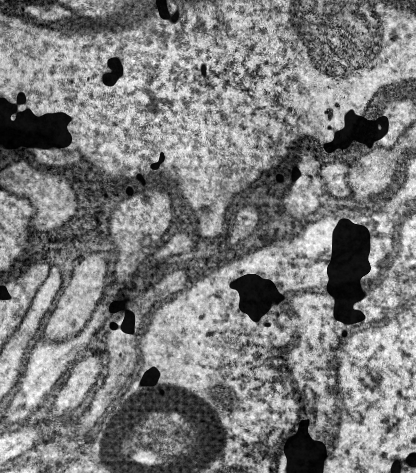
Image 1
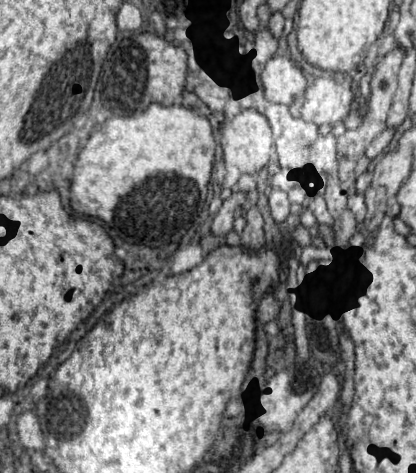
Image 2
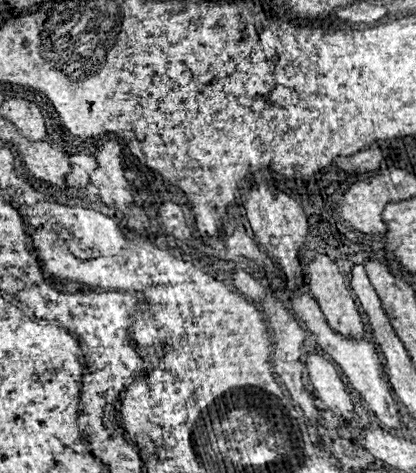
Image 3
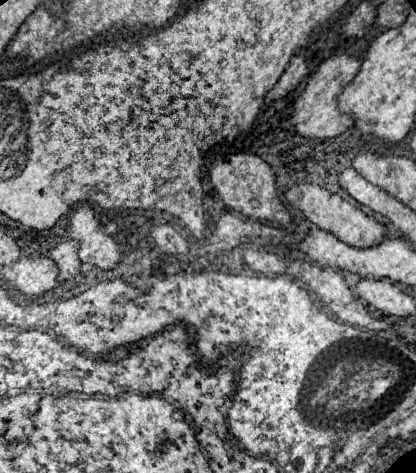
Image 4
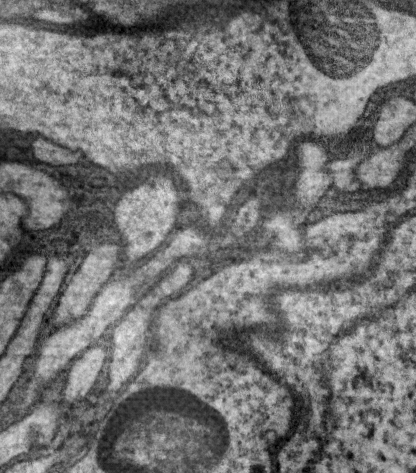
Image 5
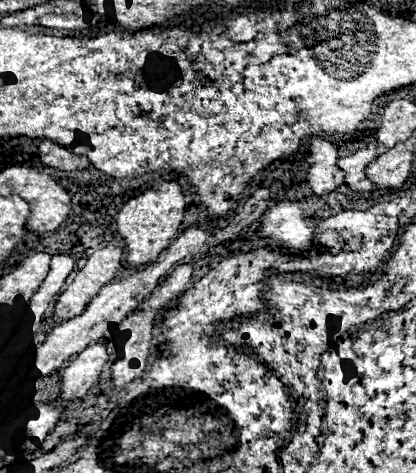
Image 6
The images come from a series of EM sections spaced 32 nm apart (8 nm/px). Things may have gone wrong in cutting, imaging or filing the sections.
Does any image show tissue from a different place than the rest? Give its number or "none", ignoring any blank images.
2

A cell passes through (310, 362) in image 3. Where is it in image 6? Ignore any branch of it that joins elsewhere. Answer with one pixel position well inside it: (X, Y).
(80, 375)

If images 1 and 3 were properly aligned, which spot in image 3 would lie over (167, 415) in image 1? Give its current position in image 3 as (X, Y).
(240, 414)

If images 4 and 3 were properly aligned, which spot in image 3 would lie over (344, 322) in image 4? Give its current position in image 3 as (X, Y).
(276, 374)

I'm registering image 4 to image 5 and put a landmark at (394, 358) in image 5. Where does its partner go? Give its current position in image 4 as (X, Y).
(124, 440)

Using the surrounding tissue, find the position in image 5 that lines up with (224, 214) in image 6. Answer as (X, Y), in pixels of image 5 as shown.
(220, 218)

